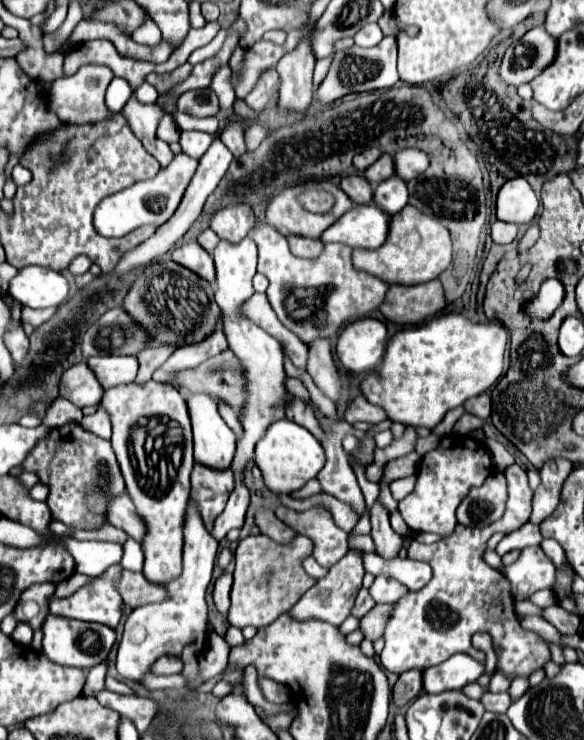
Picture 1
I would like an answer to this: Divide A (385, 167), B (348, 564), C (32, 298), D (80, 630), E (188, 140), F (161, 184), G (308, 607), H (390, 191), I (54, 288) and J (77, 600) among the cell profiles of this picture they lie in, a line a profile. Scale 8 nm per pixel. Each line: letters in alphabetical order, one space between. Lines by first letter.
A
B G
C I
D
E
F
H
J

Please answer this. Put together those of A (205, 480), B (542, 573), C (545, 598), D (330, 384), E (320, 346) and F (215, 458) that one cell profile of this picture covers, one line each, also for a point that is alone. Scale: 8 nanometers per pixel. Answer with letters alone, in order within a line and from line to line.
A
B
C
D E
F

